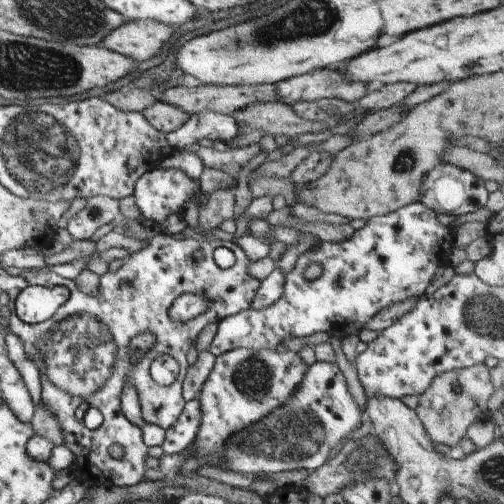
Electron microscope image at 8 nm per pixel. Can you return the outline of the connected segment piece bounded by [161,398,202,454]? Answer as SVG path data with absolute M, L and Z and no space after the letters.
M196 398L185 403L184 410L176 424L165 429L165 439L161 444L165 454L180 454L180 452L184 452L186 446L189 446L196 438L196 434L200 432L200 424L202 424L202 406L200 406L200 400Z

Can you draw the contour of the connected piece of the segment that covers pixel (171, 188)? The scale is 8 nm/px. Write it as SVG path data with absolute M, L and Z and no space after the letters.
M154 168L136 182L134 200L141 217L160 225L170 214L181 214L184 202L201 192L199 180L187 176L182 170Z

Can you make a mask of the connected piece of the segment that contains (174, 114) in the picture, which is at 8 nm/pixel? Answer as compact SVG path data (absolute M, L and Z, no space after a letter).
M160 101L146 105L141 114L148 120L148 124L154 126L155 130L162 133L179 130L190 118L182 108L170 106L166 102Z

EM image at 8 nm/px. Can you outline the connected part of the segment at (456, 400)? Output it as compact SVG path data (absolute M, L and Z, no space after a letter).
M478 362L468 368L458 368L436 376L422 395L422 404L415 412L434 444L446 444L454 448L467 434L472 422L488 418L488 400L495 390L490 378L490 368Z

